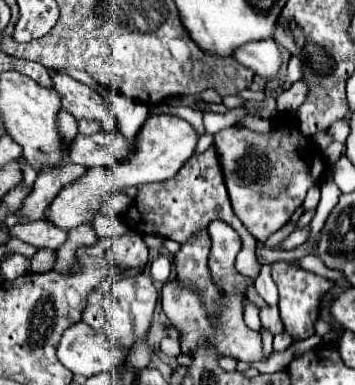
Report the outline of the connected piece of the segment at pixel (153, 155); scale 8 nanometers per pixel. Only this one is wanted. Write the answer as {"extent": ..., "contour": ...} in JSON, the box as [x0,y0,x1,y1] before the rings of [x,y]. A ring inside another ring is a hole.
{"extent":[45,114,201,230],"contour":[[[151,114],[143,124],[139,136],[135,138],[135,152],[131,154],[131,160],[125,160],[115,168],[89,168],[85,176],[65,186],[57,194],[57,198],[49,204],[45,212],[45,220],[55,224],[57,228],[71,230],[79,224],[93,220],[101,200],[107,194],[115,190],[123,192],[125,186],[137,186],[145,182],[163,182],[173,178],[181,170],[181,166],[195,154],[199,138],[201,134],[189,122],[171,114]]]}

